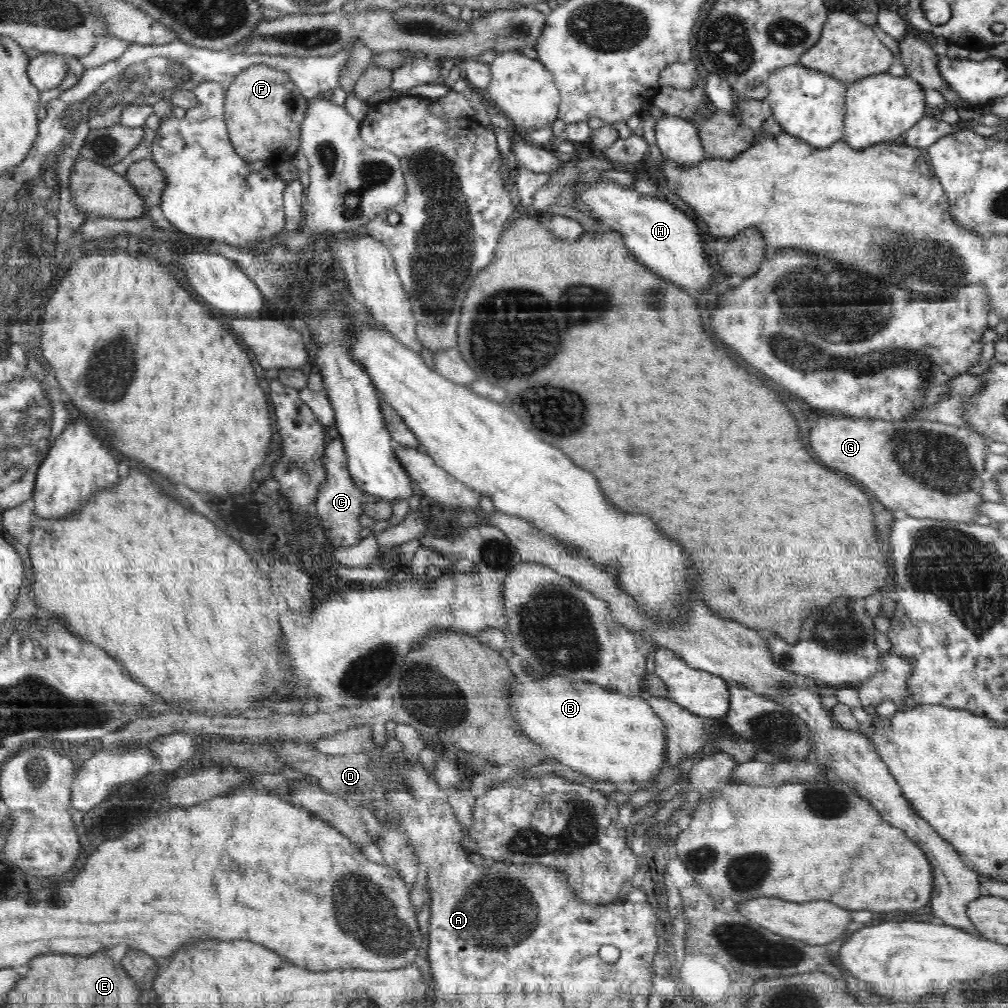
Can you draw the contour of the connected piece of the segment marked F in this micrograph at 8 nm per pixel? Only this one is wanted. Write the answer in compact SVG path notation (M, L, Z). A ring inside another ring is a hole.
M260 64L242 70L228 86L225 94L224 118L229 133L230 144L246 162L260 161L262 165L277 166L286 159L291 159L301 144L301 124L309 110L310 100L302 97L300 90L282 70Z

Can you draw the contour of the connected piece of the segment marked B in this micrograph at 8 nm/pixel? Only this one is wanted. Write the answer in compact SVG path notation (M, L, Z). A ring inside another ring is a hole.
M525 672L516 675L513 685L510 711L514 719L522 725L524 734L541 745L546 754L561 764L573 770L588 775L598 781L607 780L621 785L624 782L634 782L641 786L646 782L653 782L665 763L664 753L668 752L668 733L665 721L654 712L647 703L646 696L624 696L620 693L596 687L594 683L574 684L566 678L550 680L550 684L540 684Z

